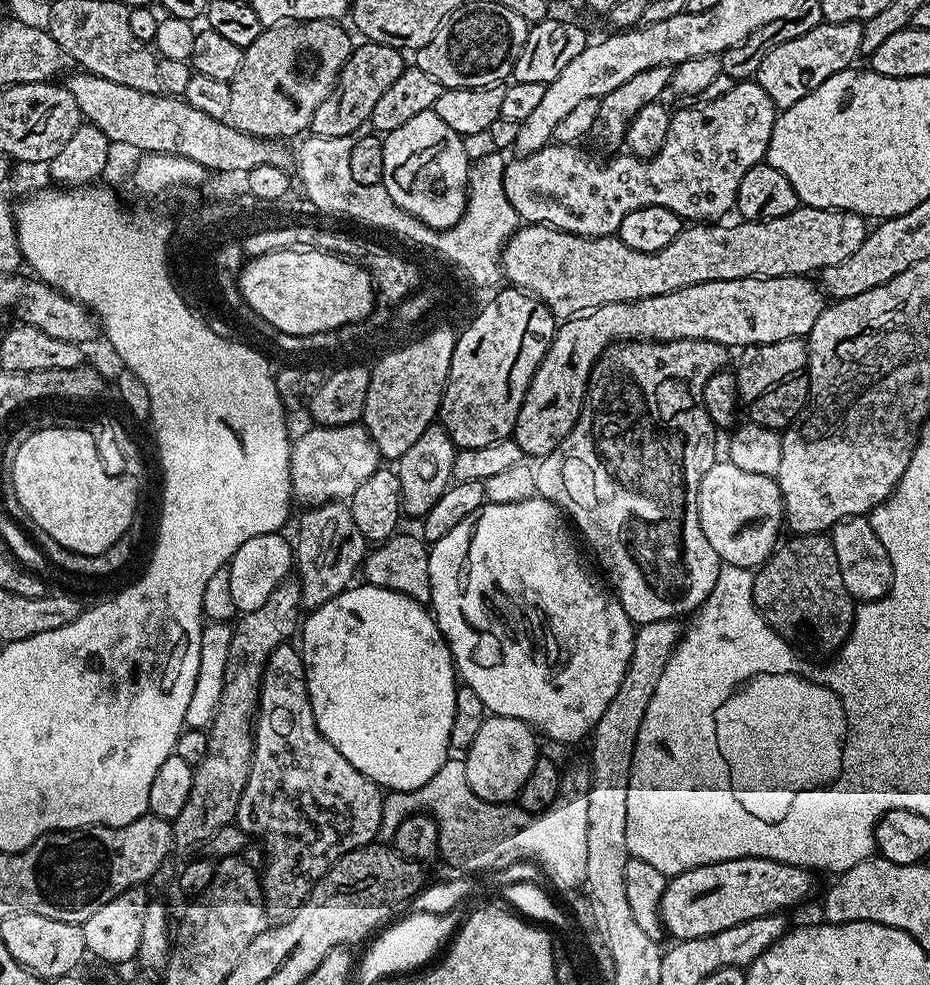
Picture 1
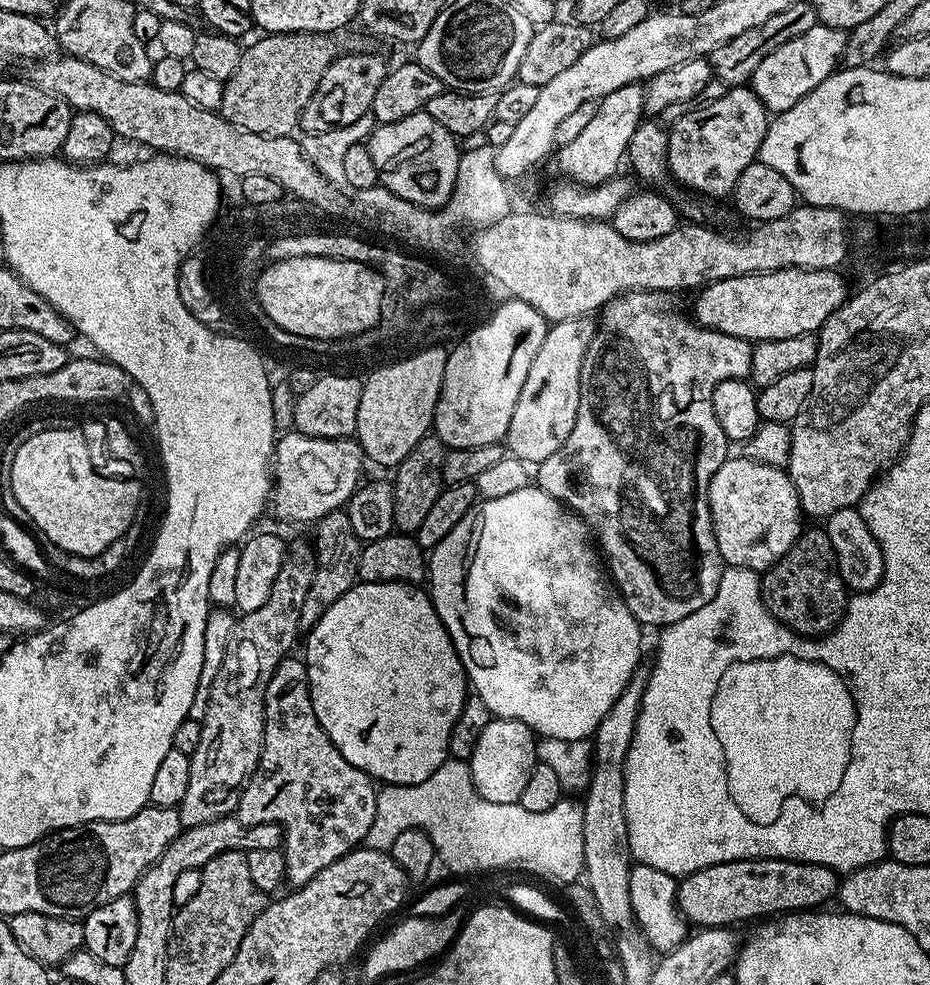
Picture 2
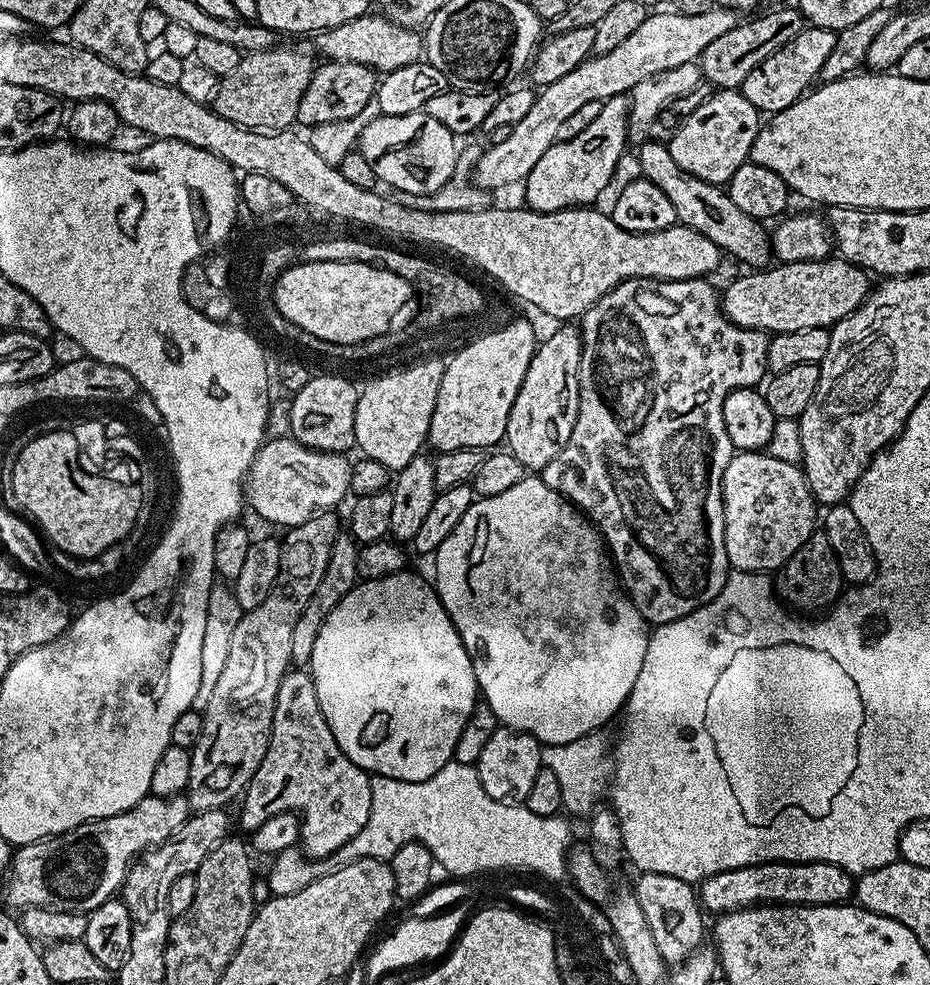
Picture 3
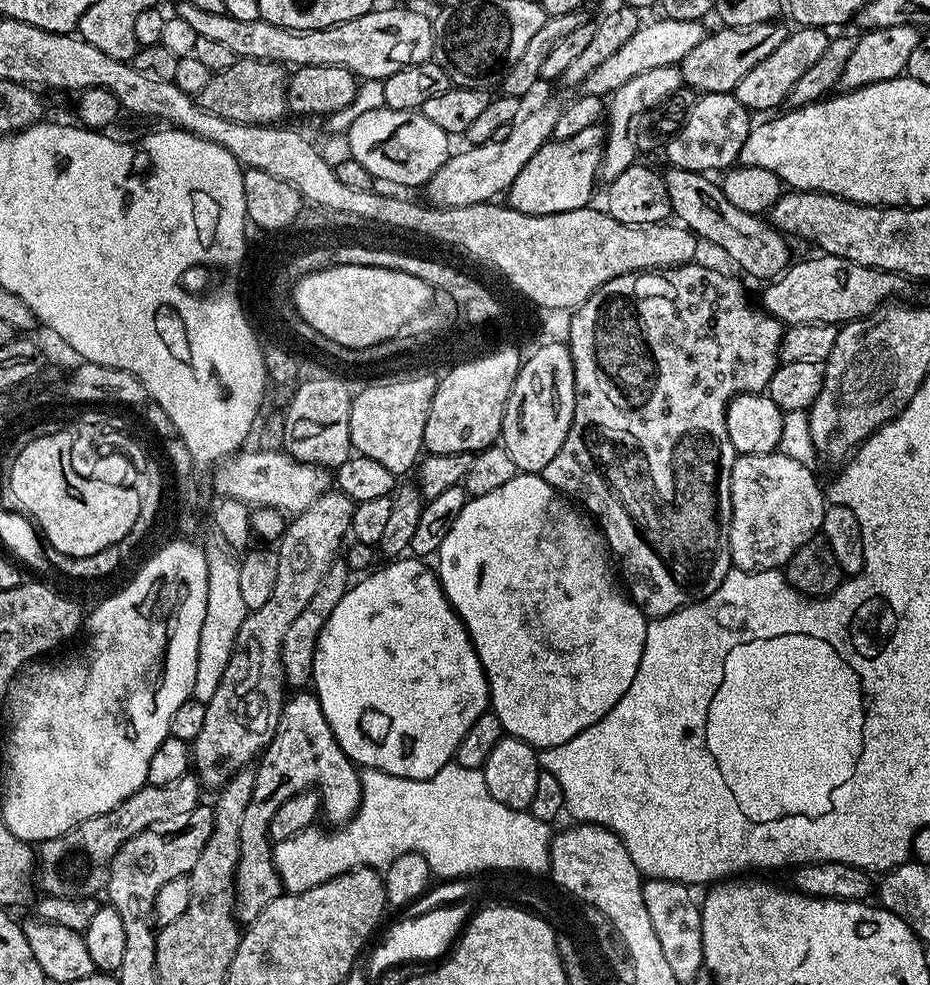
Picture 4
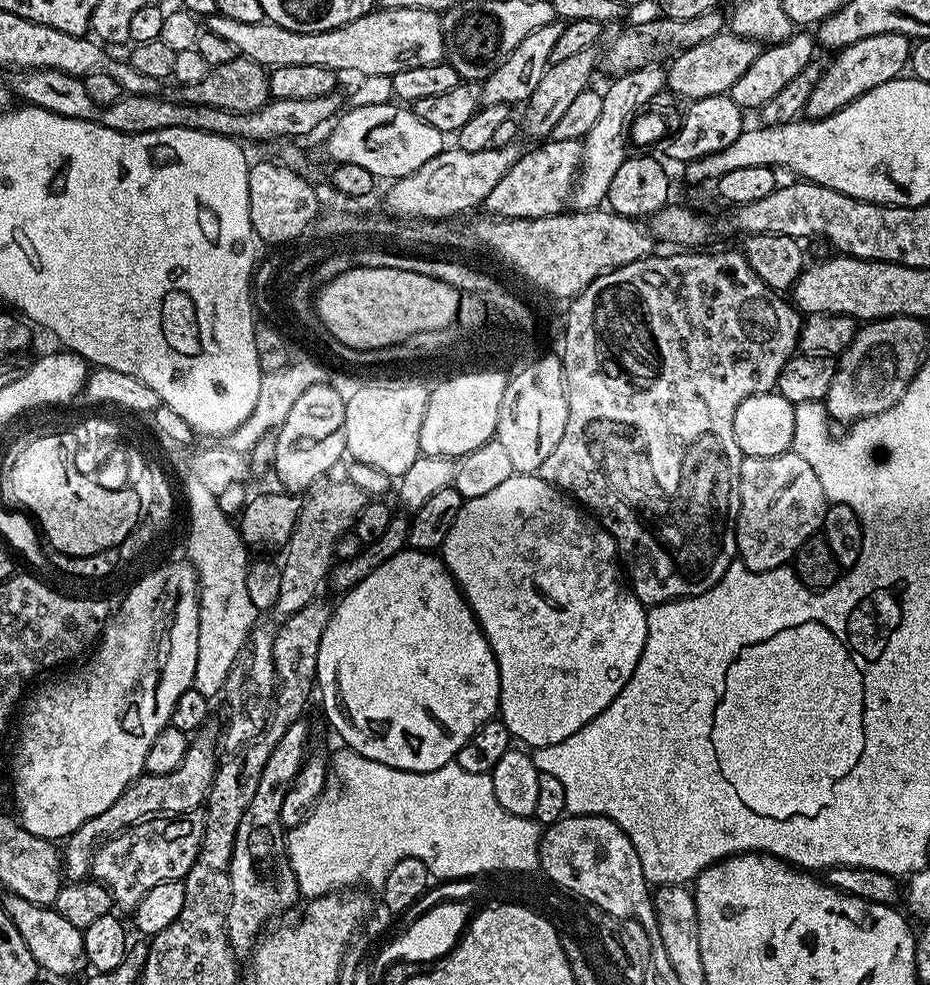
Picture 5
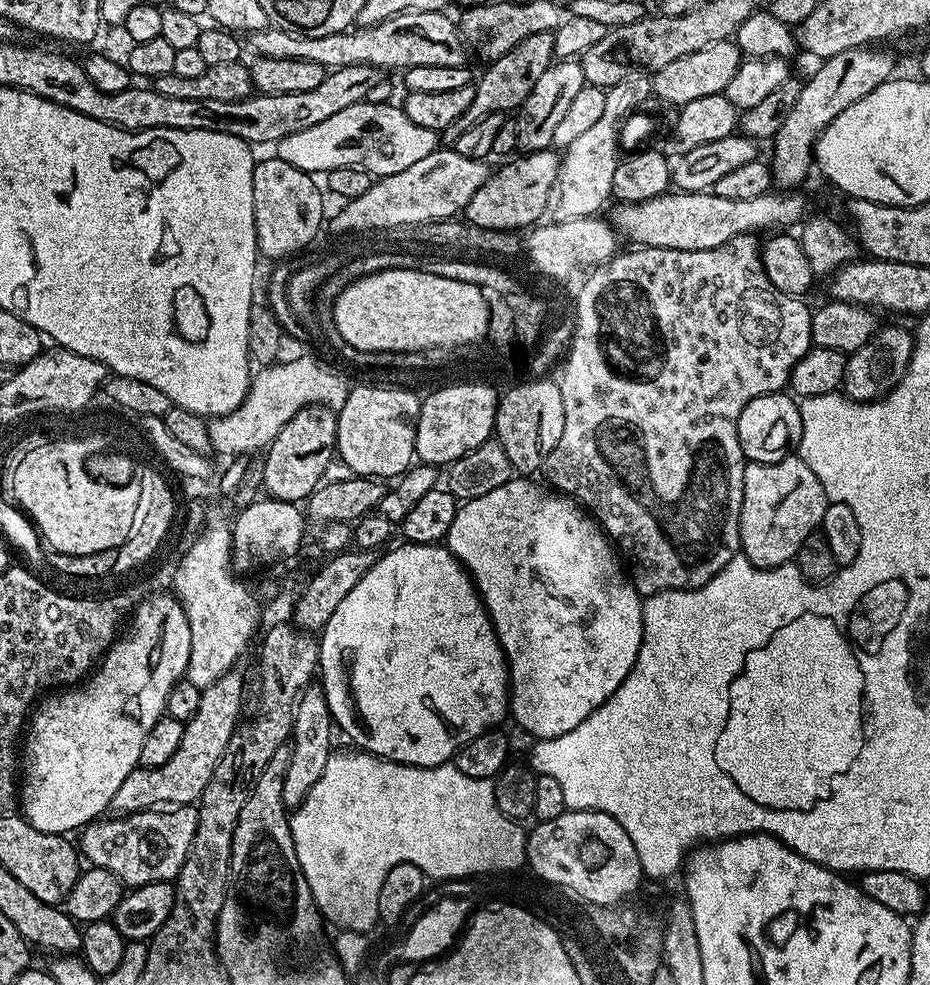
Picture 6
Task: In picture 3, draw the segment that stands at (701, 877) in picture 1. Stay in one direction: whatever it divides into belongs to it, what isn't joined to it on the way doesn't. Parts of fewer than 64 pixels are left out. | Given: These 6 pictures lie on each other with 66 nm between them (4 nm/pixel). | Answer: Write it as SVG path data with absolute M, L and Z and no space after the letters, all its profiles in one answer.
M770 862L751 864L738 870L726 870L701 880L698 885L698 899L705 913L723 914L737 912L741 908L778 904L781 906L826 906L848 902L854 896L853 873L842 870L830 862Z

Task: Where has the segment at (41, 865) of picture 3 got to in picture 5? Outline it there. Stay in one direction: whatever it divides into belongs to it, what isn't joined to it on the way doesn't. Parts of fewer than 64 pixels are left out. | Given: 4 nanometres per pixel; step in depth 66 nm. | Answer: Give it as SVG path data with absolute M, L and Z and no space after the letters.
M204 726L189 739L186 758L176 770L170 774L141 774L133 780L130 786L116 799L110 810L102 810L94 818L90 818L77 832L67 837L62 844L62 872L69 881L75 882L85 879L92 870L92 855L97 846L112 836L117 836L125 828L132 827L142 820L147 820L161 814L179 814L181 812L195 812L207 801L208 791L212 780L216 776L218 755L218 736L211 732L210 727Z

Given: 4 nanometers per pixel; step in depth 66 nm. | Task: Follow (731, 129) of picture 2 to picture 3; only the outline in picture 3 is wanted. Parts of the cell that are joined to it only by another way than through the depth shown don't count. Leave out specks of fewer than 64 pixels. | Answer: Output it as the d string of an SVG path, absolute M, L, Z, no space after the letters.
M722 88L711 96L698 110L683 117L675 125L672 140L667 141L674 162L682 170L694 174L711 184L727 185L738 166L749 163L754 138L762 127L762 113L745 96L734 88Z

